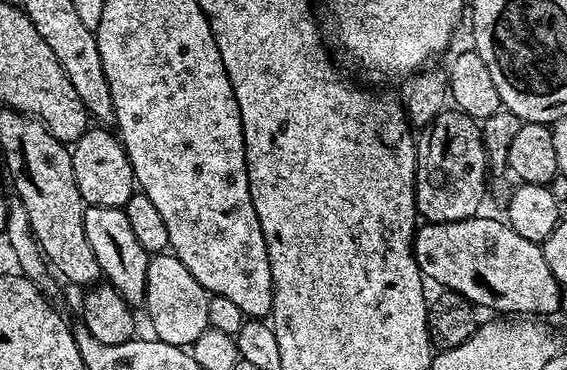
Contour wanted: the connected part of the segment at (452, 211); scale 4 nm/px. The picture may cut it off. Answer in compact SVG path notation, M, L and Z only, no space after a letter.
M446 109L443 113L436 118L427 128L428 135L419 136L416 145L416 213L421 220L429 223L453 223L454 221L462 221L463 219L473 218L477 214L476 211L484 203L484 178L490 175L490 168L488 165L488 154L484 148L482 141L482 133L480 132L480 123L472 119L468 115L463 115L461 111L455 109Z

